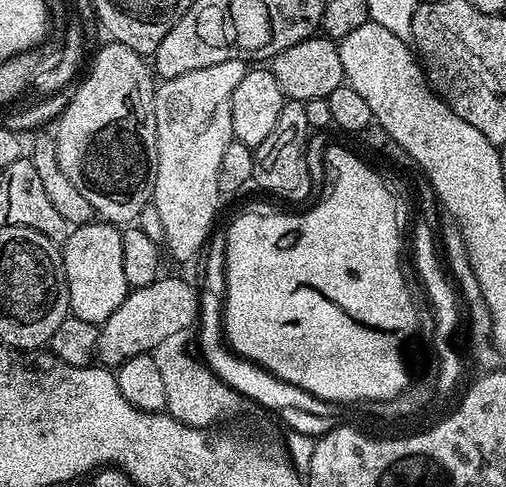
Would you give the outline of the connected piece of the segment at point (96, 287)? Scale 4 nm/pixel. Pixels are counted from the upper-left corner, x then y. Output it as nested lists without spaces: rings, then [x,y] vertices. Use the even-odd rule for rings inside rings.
[[[107,222],[81,224],[69,231],[62,251],[71,315],[99,326],[118,310],[118,306],[122,306],[130,291],[122,270],[123,237],[124,233],[117,225]]]

